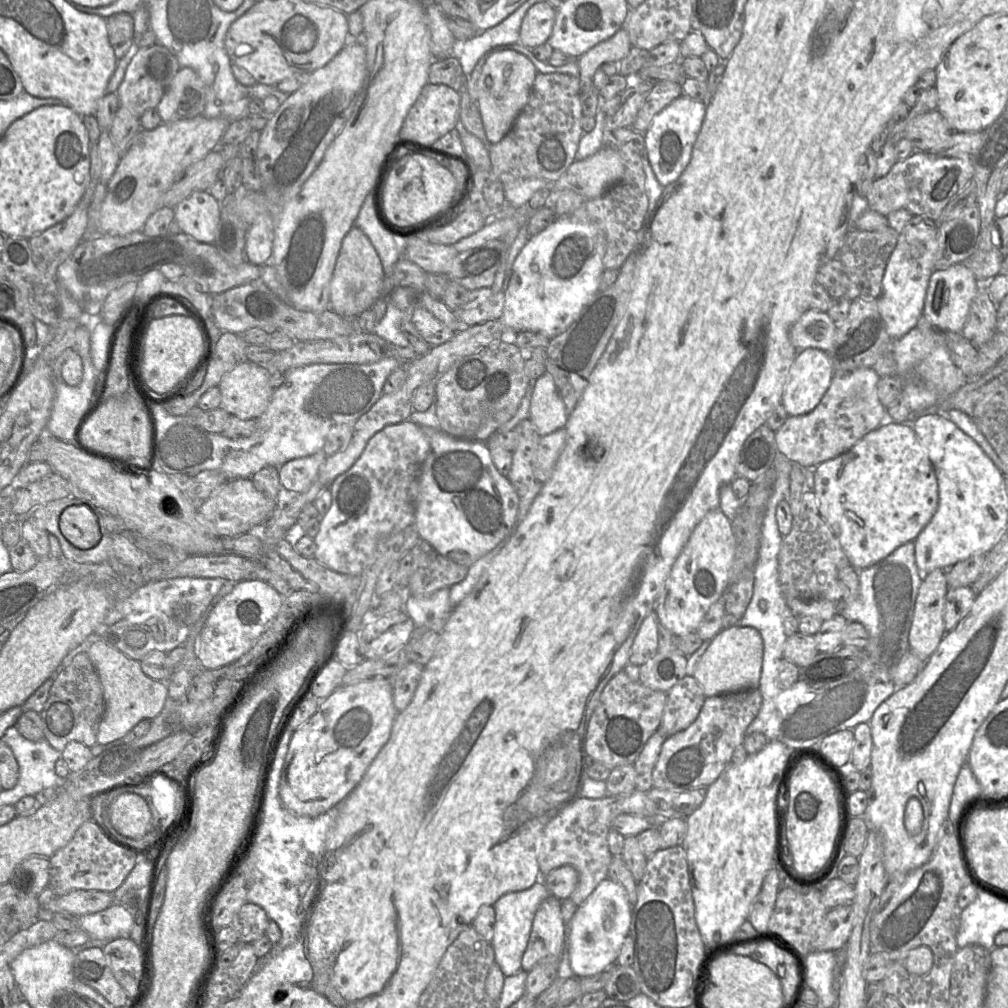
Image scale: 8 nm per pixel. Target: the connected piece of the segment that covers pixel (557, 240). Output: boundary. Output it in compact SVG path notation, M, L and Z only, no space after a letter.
M558 217L541 233L530 237L517 255L504 293L501 320L515 332L539 332L550 339L576 321L599 292L605 239L592 224Z

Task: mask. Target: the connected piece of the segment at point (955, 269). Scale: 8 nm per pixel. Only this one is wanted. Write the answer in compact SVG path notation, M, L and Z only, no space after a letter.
M964 264L934 271L929 279L922 315L941 332L961 333L980 284Z

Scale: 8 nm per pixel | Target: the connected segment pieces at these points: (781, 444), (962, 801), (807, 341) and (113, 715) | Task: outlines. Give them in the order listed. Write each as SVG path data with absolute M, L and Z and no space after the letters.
M860 368L844 376L834 376L827 392L813 411L804 415L789 416L775 432L779 454L784 454L793 464L802 468L813 469L850 450L866 434L887 420L887 409L881 404L877 393L879 380L880 376L873 368Z
M966 762L956 780L949 808L948 819L953 822L954 828L963 812L976 801L975 796L980 793L982 793L981 786Z
M809 309L791 327L790 338L798 350L817 348L828 352L834 343L837 325L826 312Z
M104 640L95 642L86 653L99 676L105 703L97 732L98 744L108 744L120 739L141 720L152 720L160 714L168 699L166 682L146 676L140 661L129 658Z

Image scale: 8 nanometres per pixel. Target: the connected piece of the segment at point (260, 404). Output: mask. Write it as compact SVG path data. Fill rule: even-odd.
M248 360L226 373L218 388L222 395L220 408L240 419L258 419L266 411L275 390L270 384L269 370Z

